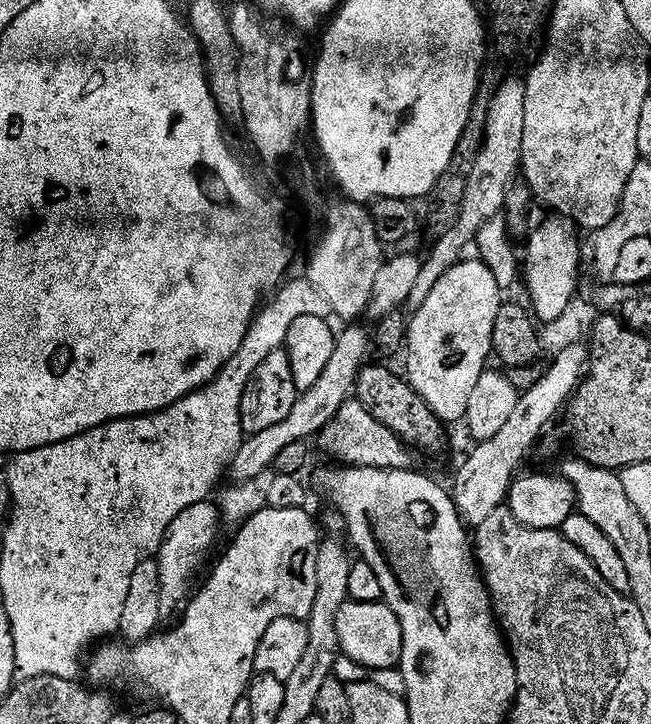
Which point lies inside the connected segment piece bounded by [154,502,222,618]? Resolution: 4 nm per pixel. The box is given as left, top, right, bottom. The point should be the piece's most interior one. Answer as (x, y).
(190, 538)

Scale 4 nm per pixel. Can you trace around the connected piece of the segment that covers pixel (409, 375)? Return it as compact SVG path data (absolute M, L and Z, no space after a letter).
M460 261L438 278L430 298L411 313L406 337L406 379L442 422L463 421L470 390L474 390L478 378L486 371L484 363L488 356L490 360L492 331L502 303L500 295L500 284L484 261Z

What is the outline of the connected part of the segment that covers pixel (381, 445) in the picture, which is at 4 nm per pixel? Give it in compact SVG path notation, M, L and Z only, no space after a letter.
M355 398L348 399L342 410L334 414L332 421L320 432L318 443L326 455L336 459L333 461L349 468L387 468L390 472L407 472L413 467L413 449L382 426L382 422L378 422L378 418L367 412Z

